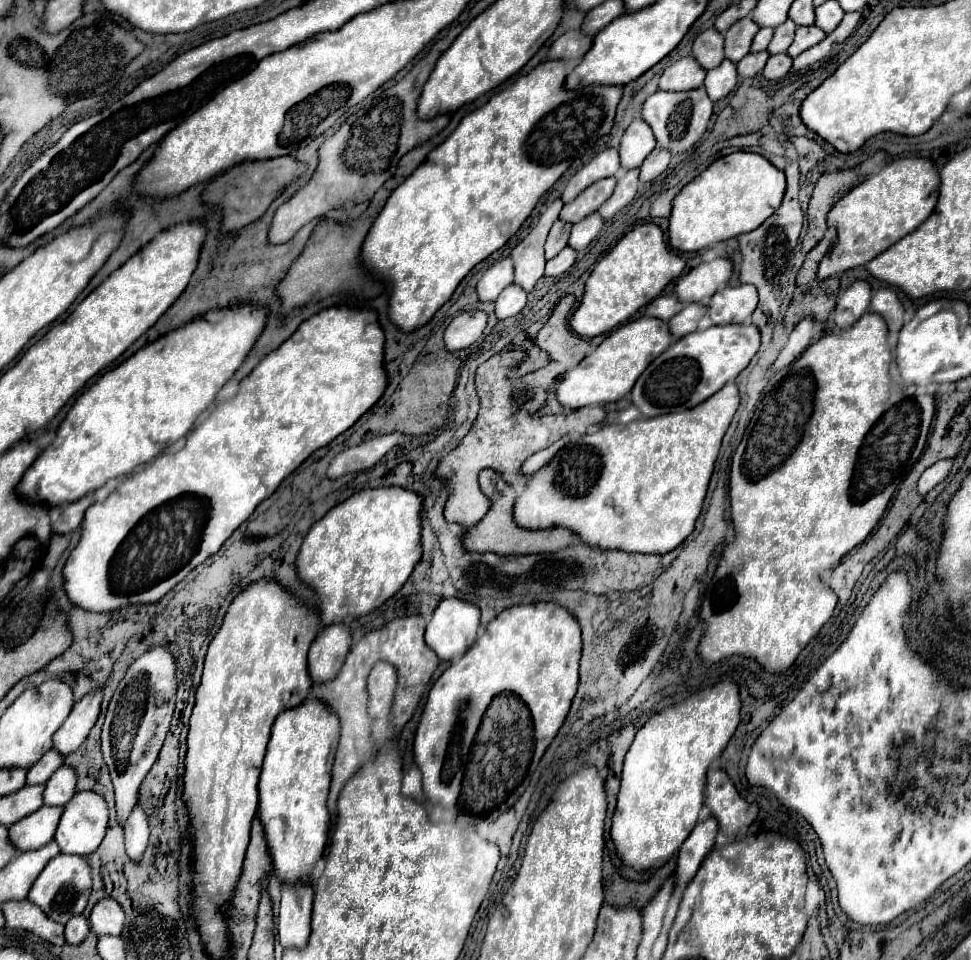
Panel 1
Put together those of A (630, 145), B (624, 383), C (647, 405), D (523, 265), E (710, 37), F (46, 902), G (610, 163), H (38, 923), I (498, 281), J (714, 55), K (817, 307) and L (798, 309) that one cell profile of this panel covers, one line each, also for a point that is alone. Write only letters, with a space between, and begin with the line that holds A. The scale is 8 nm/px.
A
B
C
D
E J
F
G
H
I
K L

